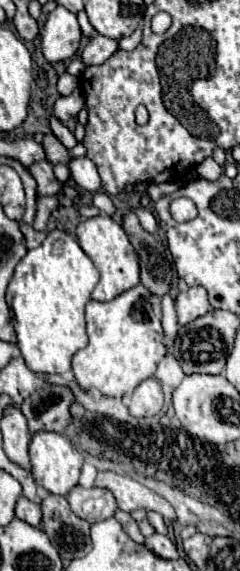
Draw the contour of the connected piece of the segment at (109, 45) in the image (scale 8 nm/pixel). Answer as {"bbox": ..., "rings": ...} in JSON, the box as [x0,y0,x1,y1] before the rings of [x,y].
{"bbox":[82,35,118,65],"rings":[[[94,35],[88,41],[86,49],[82,51],[82,59],[86,65],[100,65],[106,59],[110,59],[116,51],[118,51],[118,41],[108,39],[104,35]]]}

